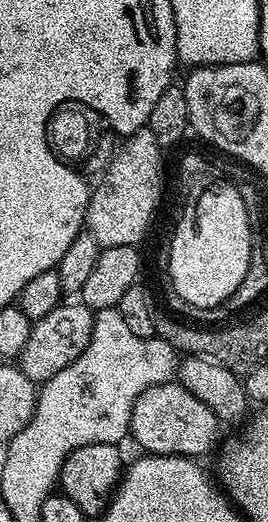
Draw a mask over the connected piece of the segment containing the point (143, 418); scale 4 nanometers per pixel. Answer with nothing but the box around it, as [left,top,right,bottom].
[129,380,219,459]

